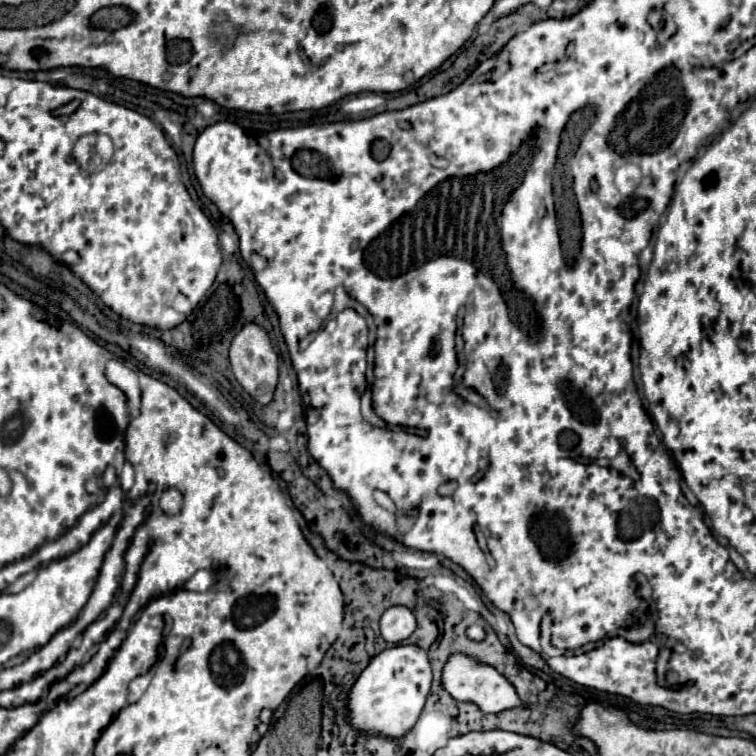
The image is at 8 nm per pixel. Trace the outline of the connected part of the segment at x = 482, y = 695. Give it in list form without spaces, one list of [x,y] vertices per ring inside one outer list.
[[[451,654],[443,666],[443,688],[459,702],[473,702],[481,712],[503,712],[509,708],[521,706],[519,694],[515,686],[491,664],[483,664],[481,660],[469,654]]]

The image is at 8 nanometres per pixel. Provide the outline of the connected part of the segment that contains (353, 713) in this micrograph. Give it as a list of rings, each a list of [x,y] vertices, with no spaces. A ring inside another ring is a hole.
[[[413,644],[387,648],[373,656],[349,690],[347,718],[353,728],[381,738],[405,738],[415,726],[421,706],[431,688],[431,666],[427,652]],[[405,688],[423,688],[423,694],[405,694]]]

